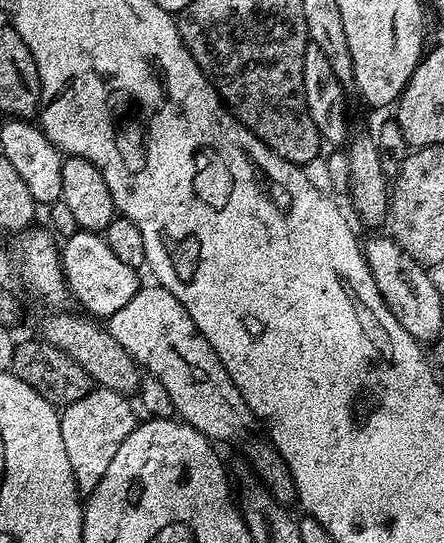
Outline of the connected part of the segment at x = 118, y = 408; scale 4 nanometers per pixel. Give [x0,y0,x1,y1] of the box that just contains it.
[60,387,137,495]

